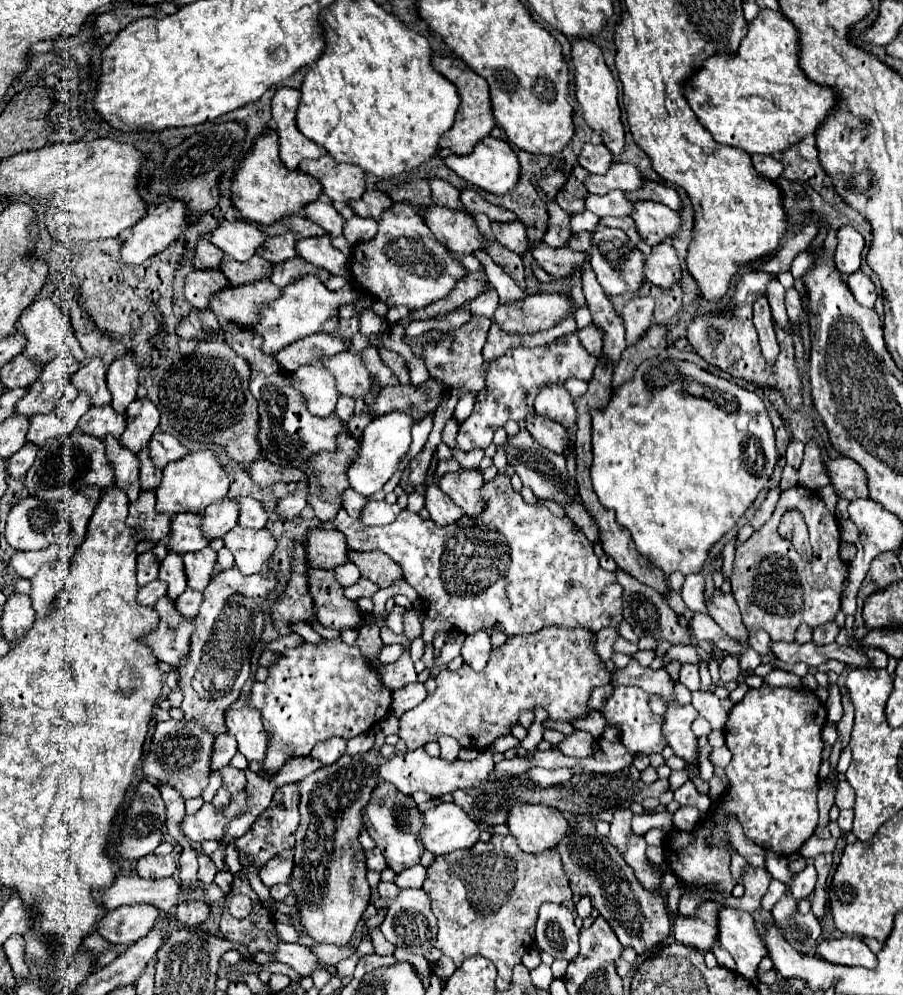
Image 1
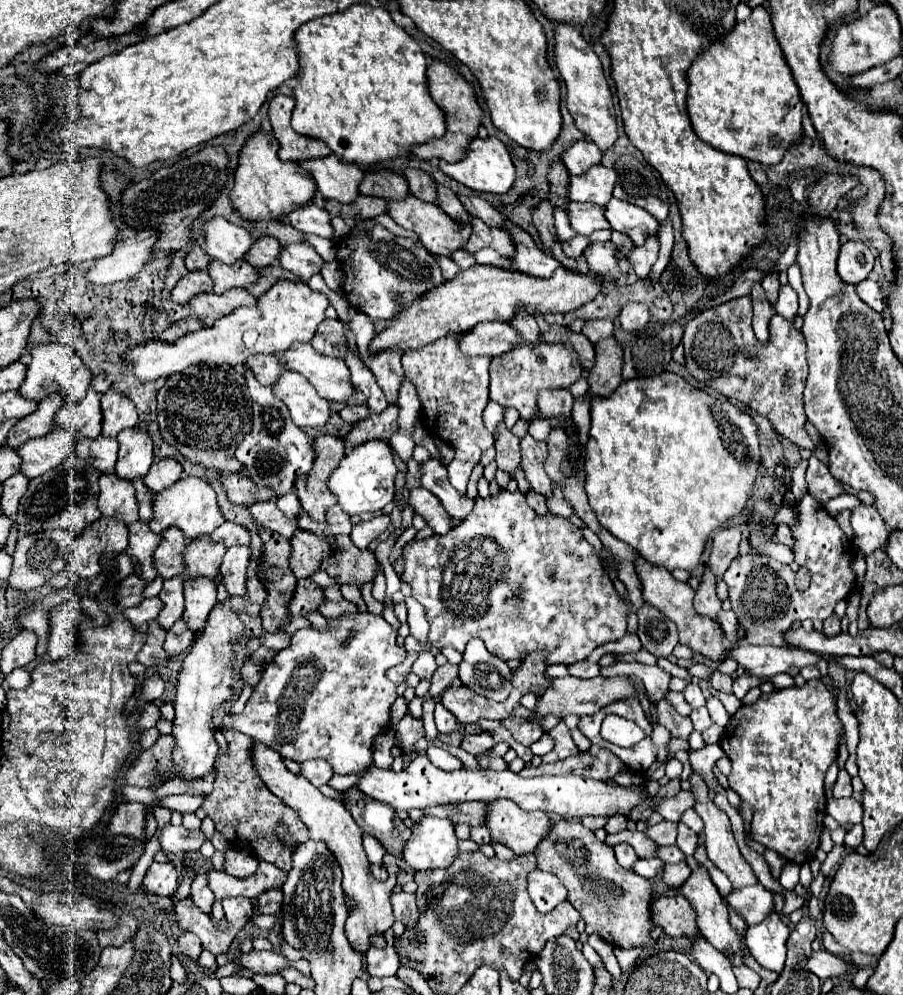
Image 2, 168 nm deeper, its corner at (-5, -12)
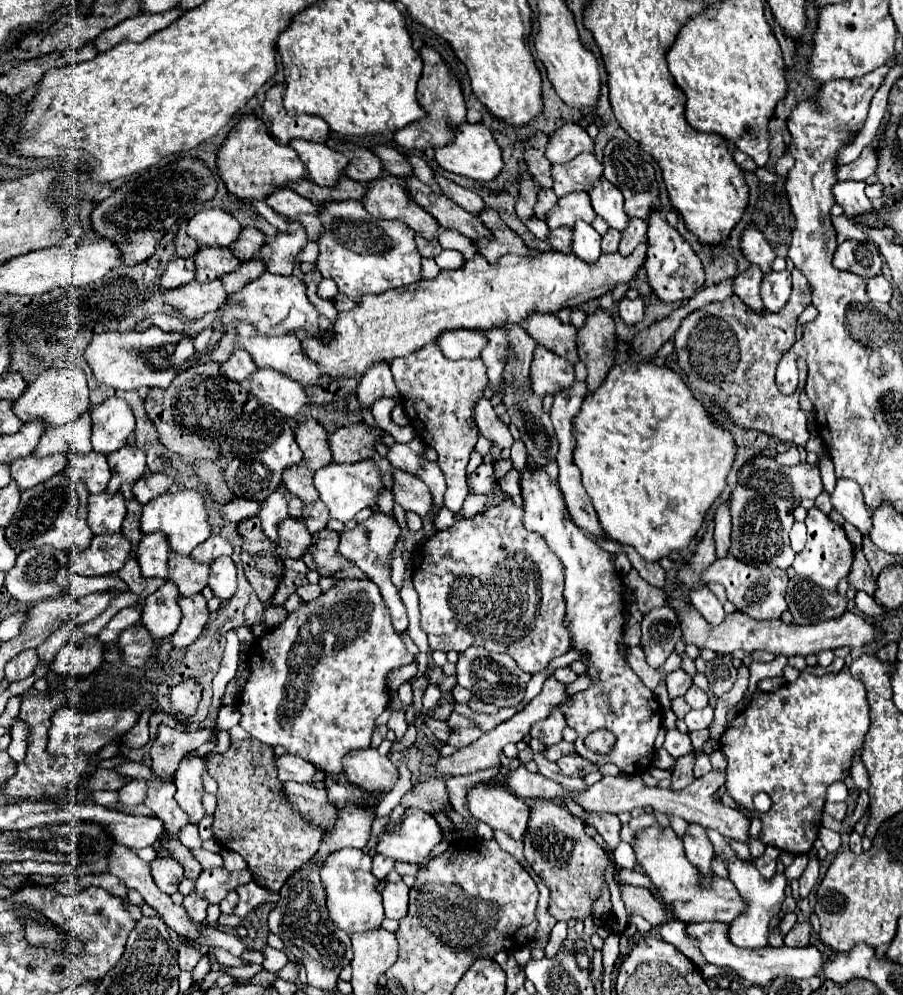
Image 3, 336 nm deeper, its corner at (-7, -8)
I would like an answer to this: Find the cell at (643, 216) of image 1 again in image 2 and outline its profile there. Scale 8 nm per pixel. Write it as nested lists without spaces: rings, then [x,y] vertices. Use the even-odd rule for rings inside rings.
[[[612,198],[604,206],[604,216],[610,222],[612,230],[628,234],[636,246],[642,246],[642,240],[646,240],[646,236],[658,232],[656,218],[650,218],[646,210],[630,206],[630,202],[622,202],[618,198]]]

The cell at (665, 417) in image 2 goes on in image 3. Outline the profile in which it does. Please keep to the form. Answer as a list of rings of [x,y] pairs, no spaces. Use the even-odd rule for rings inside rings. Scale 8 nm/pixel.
[[[648,362],[616,364],[600,388],[584,398],[574,426],[578,442],[574,464],[582,472],[582,484],[598,512],[602,530],[610,538],[634,546],[648,562],[658,562],[672,552],[688,548],[706,512],[726,488],[738,444],[730,430],[712,418],[704,402],[692,396],[682,378],[666,366]]]

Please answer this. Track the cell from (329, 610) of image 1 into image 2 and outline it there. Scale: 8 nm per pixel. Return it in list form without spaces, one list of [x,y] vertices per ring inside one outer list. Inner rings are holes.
[[[302,578],[296,582],[294,598],[290,600],[288,610],[292,616],[304,616],[306,612],[318,610],[322,600],[324,600],[322,588],[316,582],[312,582],[310,578]]]

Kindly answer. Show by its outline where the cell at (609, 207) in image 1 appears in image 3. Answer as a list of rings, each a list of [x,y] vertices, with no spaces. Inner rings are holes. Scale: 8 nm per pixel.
[[[576,192],[560,198],[558,204],[548,212],[546,224],[550,228],[560,228],[560,226],[572,228],[572,222],[576,222],[576,218],[588,224],[596,220],[596,212],[592,210],[592,202],[586,192]]]

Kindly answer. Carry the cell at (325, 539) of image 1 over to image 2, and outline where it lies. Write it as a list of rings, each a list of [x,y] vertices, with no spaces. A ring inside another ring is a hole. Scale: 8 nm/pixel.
[[[296,530],[290,538],[290,568],[296,578],[310,578],[318,570],[318,562],[332,554],[330,542],[312,532]]]

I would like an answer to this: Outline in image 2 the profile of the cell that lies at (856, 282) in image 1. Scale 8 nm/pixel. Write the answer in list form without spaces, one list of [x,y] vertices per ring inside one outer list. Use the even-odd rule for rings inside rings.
[[[862,280],[862,284],[856,286],[858,288],[858,296],[870,306],[874,308],[876,312],[882,312],[884,308],[884,294],[882,294],[882,288],[876,280]]]

